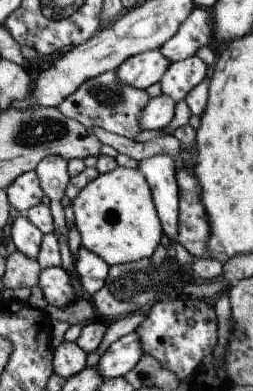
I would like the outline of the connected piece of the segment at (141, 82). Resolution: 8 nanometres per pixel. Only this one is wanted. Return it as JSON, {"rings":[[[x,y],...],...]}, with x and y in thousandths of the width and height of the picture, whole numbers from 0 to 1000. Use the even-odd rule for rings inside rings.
{"rings":[[[573,130],[494,151],[455,176],[455,197],[486,217],[573,230],[573,225],[628,210],[668,161],[628,130]]]}

